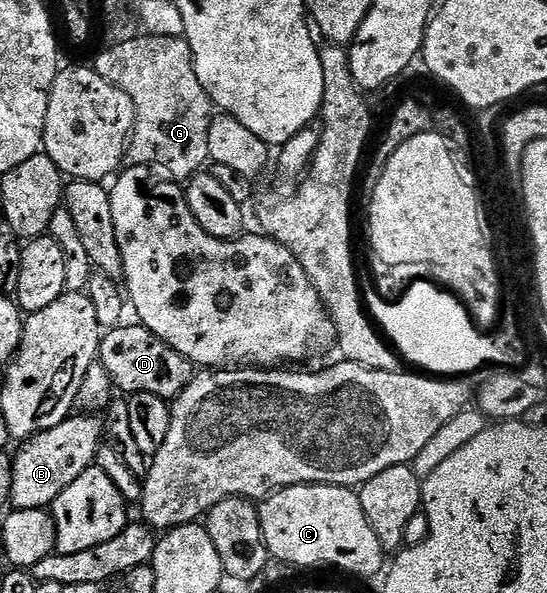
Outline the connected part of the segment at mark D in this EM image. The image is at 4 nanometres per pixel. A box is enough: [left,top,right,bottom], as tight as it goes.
[99,322,195,402]

